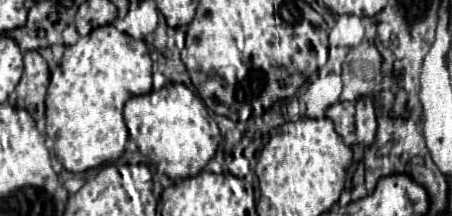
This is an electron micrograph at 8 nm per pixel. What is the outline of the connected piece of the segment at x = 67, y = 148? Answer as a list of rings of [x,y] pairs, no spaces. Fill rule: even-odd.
[[[104,25],[100,29],[94,29],[90,35],[80,37],[76,45],[66,47],[58,68],[51,73],[46,95],[46,135],[54,141],[54,155],[64,165],[64,169],[82,173],[106,161],[118,159],[124,153],[128,141],[122,107],[130,97],[152,91],[152,59],[148,55],[146,43],[120,33],[114,25]]]

